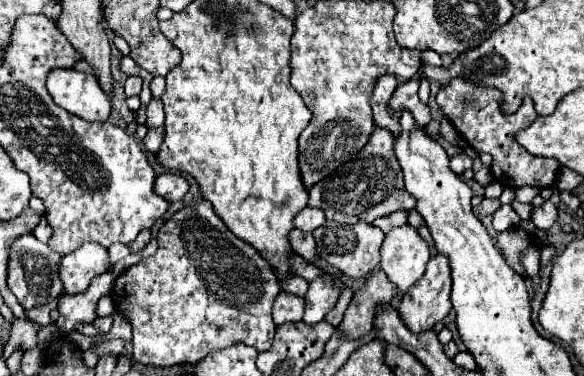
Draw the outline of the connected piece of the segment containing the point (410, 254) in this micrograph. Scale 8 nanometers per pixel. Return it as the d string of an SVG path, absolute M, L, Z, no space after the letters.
M409 224L401 228L393 228L381 246L381 270L387 274L389 282L393 282L399 290L399 296L407 292L423 274L425 274L425 264L429 262L429 246L427 242L419 236L417 230L413 230Z

